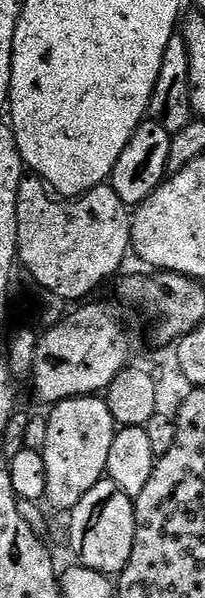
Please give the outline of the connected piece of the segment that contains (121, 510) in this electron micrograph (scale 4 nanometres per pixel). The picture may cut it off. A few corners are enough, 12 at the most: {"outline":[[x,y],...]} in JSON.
{"outline":[[108,480],[68,515],[80,565],[120,575],[135,544],[134,499]]}

